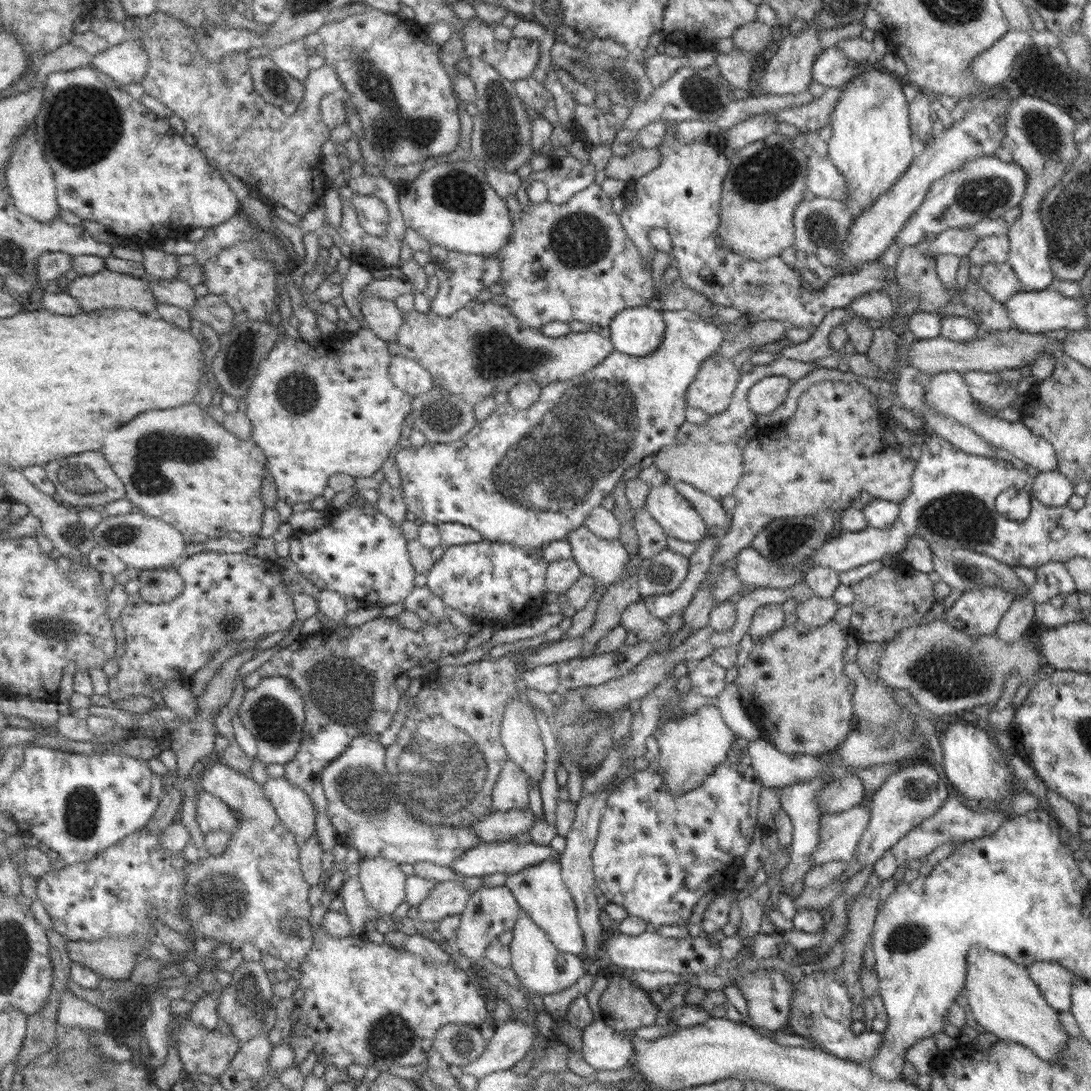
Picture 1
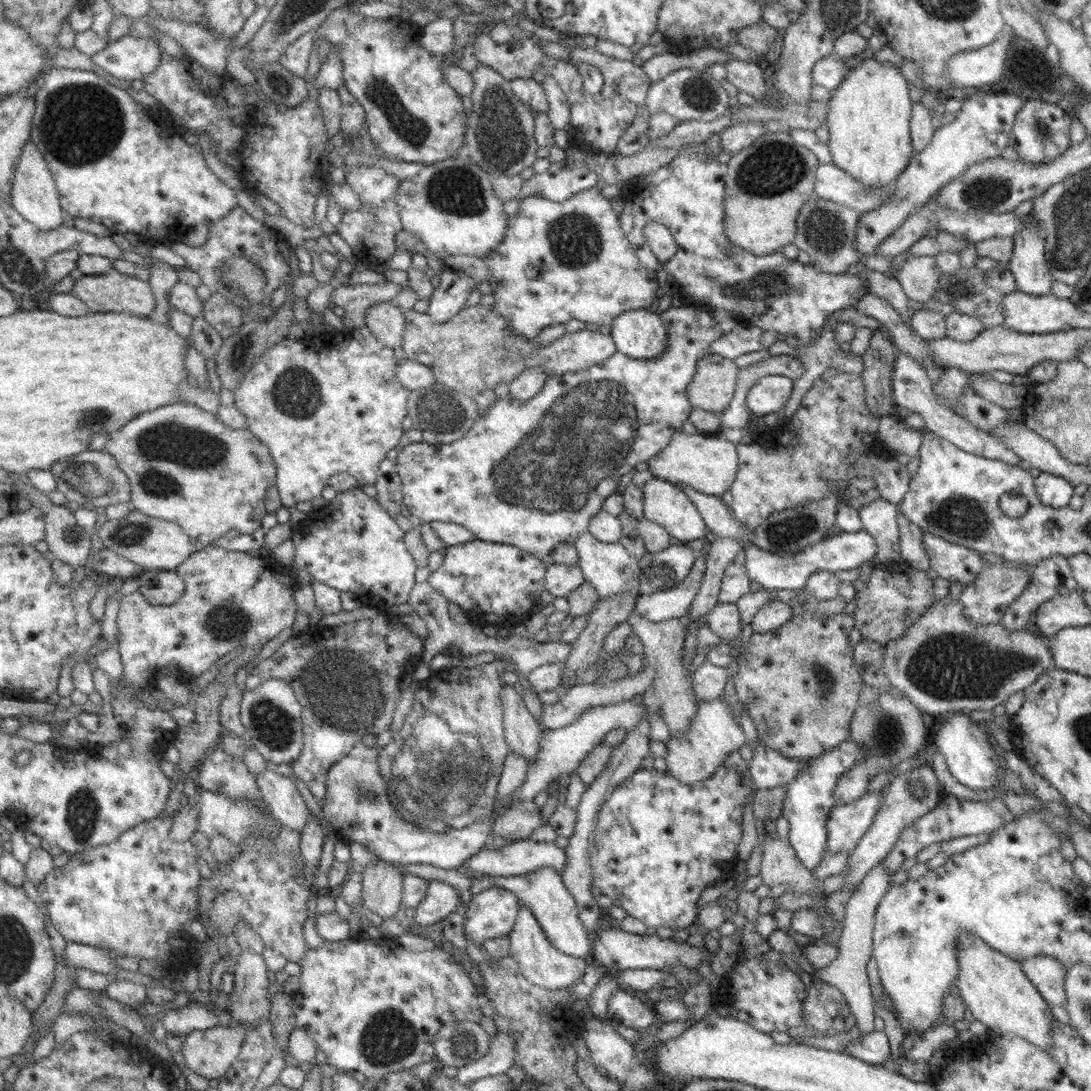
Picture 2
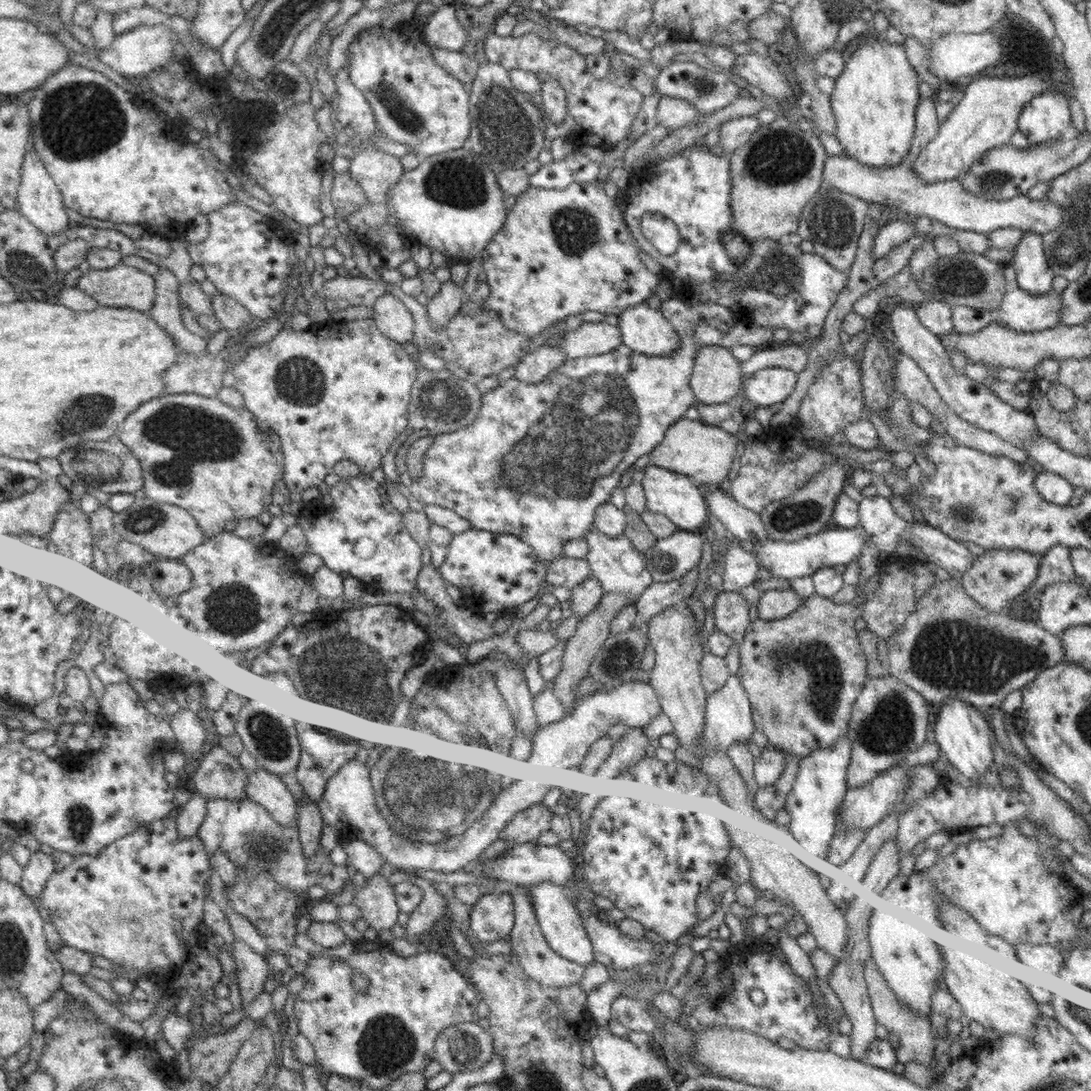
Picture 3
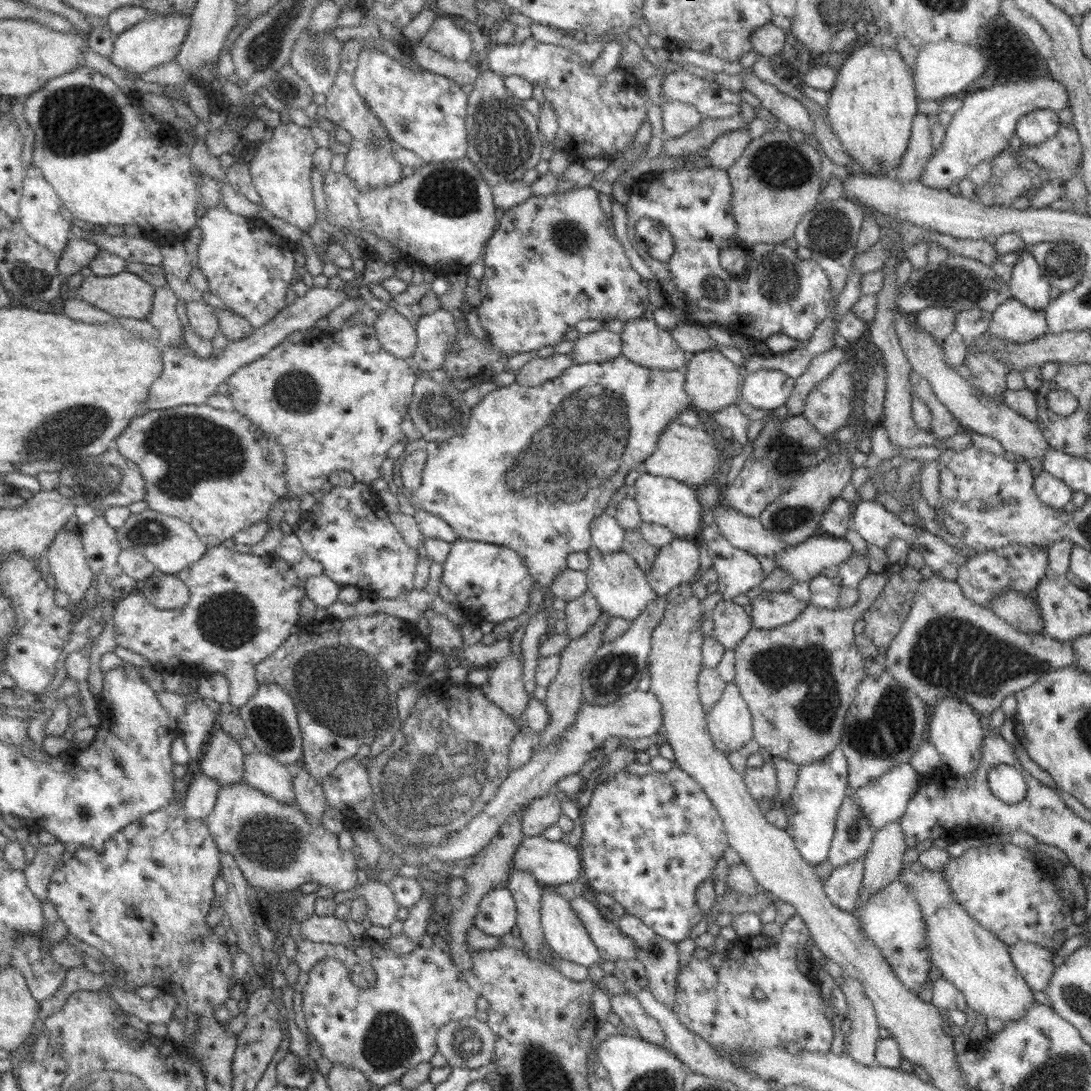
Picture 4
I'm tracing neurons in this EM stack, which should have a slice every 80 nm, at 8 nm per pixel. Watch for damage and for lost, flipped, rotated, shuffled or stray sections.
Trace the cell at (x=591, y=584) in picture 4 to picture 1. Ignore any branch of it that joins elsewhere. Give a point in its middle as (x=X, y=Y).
(x=604, y=559)

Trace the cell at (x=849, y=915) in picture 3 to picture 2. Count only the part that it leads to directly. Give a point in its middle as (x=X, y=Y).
(x=848, y=972)

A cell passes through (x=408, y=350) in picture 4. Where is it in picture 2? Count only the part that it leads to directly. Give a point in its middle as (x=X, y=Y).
(x=385, y=320)

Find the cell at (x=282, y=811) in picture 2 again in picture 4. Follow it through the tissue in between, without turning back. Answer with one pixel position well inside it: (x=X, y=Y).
(x=262, y=771)

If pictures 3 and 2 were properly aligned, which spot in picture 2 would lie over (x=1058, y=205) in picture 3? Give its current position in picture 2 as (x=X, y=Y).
(x=1054, y=215)

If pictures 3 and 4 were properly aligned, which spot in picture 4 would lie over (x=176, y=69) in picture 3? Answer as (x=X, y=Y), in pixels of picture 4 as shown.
(x=175, y=71)

